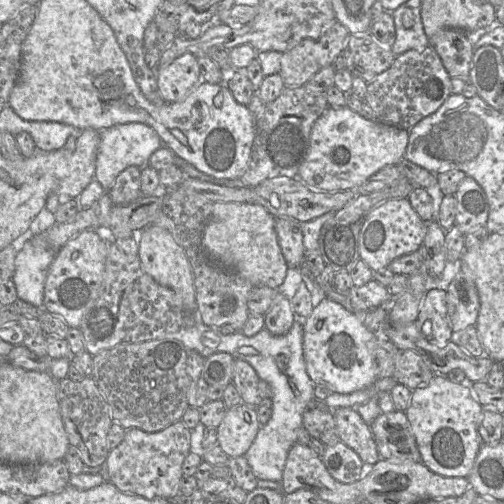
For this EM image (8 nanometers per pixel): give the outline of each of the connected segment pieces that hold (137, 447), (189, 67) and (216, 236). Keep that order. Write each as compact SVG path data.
M180 420L158 432L130 428L122 442L110 450L103 465L106 481L120 491L146 499L170 499L179 495L182 465L190 453L191 430Z
M191 53L180 55L156 71L157 87L166 103L182 100L201 81L197 57Z
M214 202L207 222L202 246L213 263L237 272L254 287L278 289L288 270L275 231L275 217L257 203Z

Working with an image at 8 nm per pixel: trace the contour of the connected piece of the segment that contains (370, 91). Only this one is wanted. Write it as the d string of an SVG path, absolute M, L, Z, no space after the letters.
M429 45L423 51L409 50L396 56L389 69L368 82L364 101L373 110L376 121L410 130L434 113L451 94L451 77L436 50Z

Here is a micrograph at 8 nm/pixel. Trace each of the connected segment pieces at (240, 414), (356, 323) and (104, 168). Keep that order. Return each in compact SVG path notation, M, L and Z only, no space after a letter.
M241 403L227 409L217 427L218 446L229 458L244 456L260 427L256 407Z
M326 297L313 307L303 324L303 354L307 373L315 385L325 386L332 393L348 394L378 379L374 364L377 335L365 327L362 314L349 311Z
M140 122L116 124L100 131L97 150L95 177L77 198L81 208L89 208L109 190L117 176L129 166L143 168L150 156L163 142L157 132L149 125Z

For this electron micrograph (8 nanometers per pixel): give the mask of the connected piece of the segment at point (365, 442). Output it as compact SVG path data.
M354 408L333 410L339 439L354 450L365 465L374 466L382 458L370 426Z

